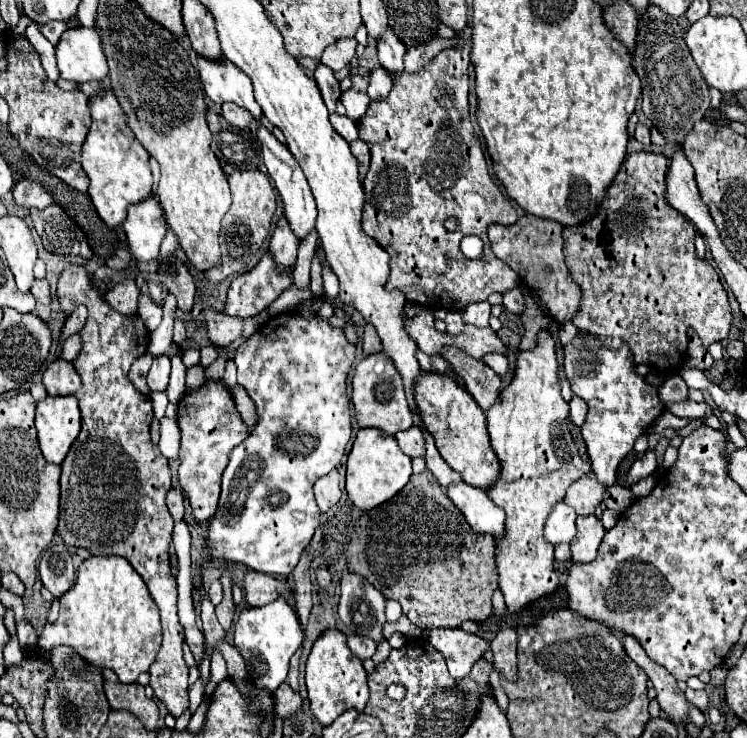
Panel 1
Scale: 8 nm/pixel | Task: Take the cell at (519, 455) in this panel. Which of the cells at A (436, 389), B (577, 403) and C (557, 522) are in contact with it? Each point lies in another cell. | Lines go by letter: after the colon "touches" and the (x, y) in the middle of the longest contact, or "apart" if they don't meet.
A: touches (494, 451)
B: touches (568, 412)
C: touches (545, 523)

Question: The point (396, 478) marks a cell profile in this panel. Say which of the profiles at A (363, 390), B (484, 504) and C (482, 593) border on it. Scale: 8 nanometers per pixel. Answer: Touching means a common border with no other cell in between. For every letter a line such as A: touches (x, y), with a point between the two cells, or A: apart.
A: touches (379, 428)
B: apart
C: touches (391, 497)

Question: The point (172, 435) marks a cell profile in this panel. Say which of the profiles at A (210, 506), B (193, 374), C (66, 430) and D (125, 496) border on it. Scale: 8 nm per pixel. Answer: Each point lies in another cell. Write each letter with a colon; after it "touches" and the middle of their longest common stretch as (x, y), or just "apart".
A: touches (179, 438)
B: apart
C: apart
D: touches (160, 452)

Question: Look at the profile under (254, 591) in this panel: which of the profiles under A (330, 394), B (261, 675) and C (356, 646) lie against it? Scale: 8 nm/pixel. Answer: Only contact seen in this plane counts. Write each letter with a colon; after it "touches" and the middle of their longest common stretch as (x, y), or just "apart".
A: touches (264, 572)
B: touches (273, 601)
C: apart

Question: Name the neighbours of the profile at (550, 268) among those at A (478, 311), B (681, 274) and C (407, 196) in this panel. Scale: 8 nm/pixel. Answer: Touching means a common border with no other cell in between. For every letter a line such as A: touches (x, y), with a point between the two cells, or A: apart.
A: apart
B: touches (571, 275)
C: touches (496, 255)

